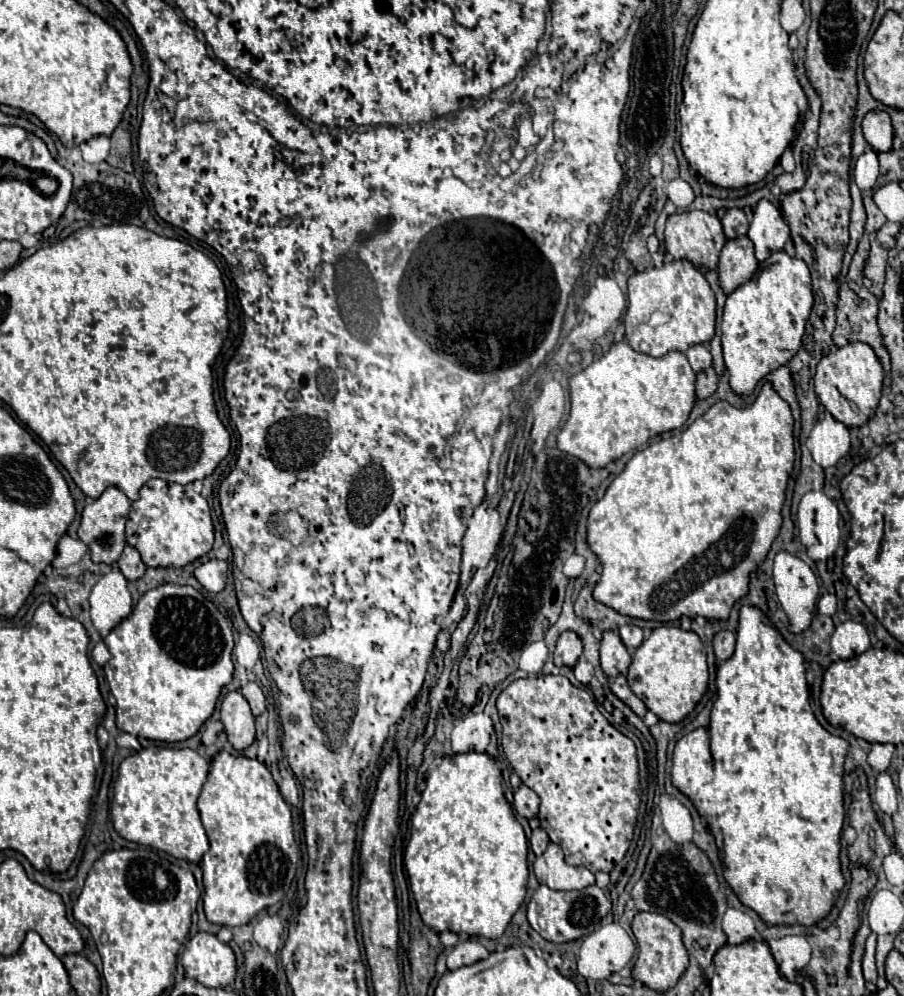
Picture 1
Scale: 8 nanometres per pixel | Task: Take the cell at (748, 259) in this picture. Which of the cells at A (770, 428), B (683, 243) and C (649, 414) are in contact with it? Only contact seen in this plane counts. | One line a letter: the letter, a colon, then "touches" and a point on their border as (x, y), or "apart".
A: apart
B: touches (719, 253)
C: apart

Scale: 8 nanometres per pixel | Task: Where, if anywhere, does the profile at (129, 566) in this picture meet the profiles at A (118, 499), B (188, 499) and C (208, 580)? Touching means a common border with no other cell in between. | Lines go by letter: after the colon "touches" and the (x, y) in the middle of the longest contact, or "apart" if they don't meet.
A: touches (121, 553)
B: touches (139, 554)
C: apart

